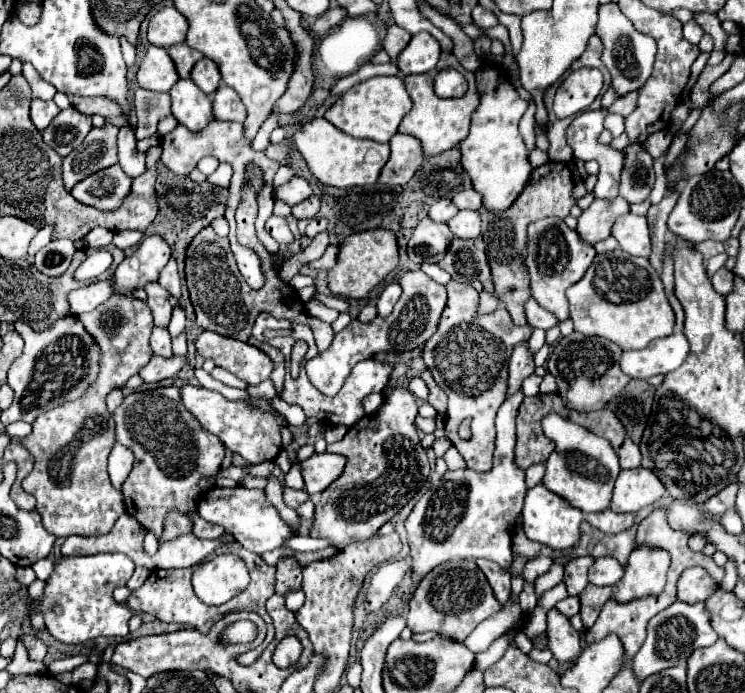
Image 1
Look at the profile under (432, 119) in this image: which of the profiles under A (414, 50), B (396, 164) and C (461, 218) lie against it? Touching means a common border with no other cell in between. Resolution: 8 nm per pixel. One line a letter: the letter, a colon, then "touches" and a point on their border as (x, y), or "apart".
A: touches (426, 71)
B: touches (416, 138)
C: apart

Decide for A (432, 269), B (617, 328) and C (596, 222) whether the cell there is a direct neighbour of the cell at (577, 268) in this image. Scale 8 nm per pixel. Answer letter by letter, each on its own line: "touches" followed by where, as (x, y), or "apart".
A: apart
B: touches (575, 283)
C: touches (583, 239)

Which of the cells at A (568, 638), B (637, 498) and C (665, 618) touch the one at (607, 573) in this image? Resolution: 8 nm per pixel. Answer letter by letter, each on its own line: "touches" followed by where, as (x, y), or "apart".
A: apart
B: apart
C: apart

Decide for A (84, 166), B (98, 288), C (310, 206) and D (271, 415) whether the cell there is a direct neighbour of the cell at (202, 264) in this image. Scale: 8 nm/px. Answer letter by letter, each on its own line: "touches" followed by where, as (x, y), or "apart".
A: apart
B: apart
C: apart
D: touches (274, 385)

